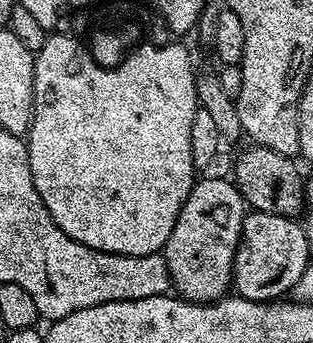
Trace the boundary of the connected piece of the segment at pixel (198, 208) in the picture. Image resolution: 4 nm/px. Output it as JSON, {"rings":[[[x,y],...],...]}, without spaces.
{"rings":[[[229,179],[202,180],[188,194],[164,249],[173,291],[194,304],[212,304],[232,288],[234,255],[248,205]]]}

